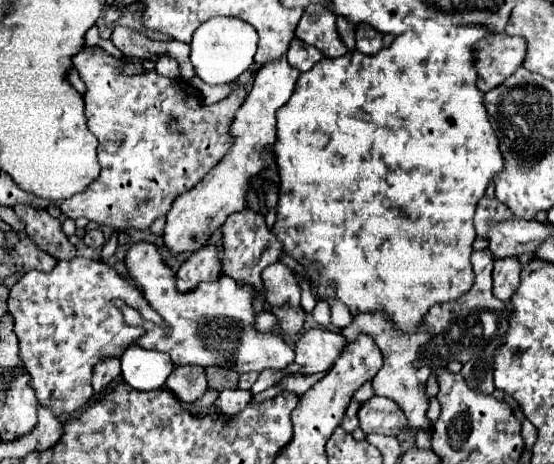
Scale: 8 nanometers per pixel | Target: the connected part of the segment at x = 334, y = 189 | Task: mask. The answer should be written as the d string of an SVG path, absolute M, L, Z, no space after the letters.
M420 19L414 27L398 35L388 49L376 53L376 57L364 57L358 51L328 59L324 57L310 71L300 73L296 89L286 105L278 109L278 141L276 141L276 163L280 175L280 201L278 215L272 233L284 243L284 249L294 257L308 273L316 291L324 297L338 297L350 313L380 313L386 311L398 329L414 329L434 303L452 301L462 297L472 287L472 241L476 237L474 213L476 203L484 197L484 191L496 171L504 167L502 153L498 149L498 137L488 121L482 97L476 89L476 67L474 67L474 43L482 37L492 35L484 27L450 27L440 25L432 19Z

